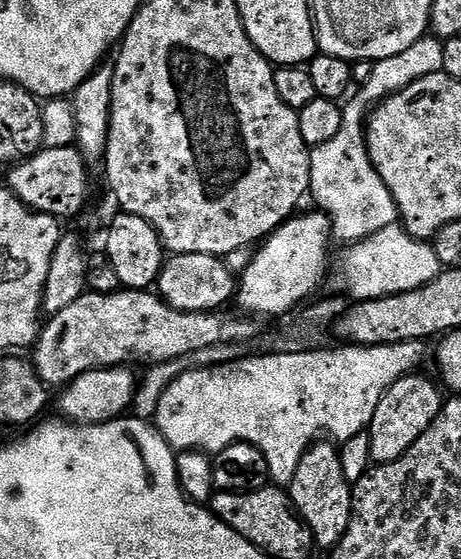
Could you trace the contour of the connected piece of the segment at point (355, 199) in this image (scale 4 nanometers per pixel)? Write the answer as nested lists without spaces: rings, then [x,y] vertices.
[[[426,34],[419,38],[419,42],[414,42],[412,46],[407,46],[400,54],[395,54],[392,58],[383,58],[372,65],[369,77],[365,80],[365,85],[361,88],[361,100],[344,101],[341,113],[343,123],[339,125],[339,131],[335,133],[335,138],[330,138],[328,142],[323,142],[323,146],[312,149],[309,154],[309,165],[311,166],[311,178],[309,179],[308,195],[313,196],[313,200],[318,209],[324,212],[333,222],[333,235],[339,241],[346,240],[346,245],[357,244],[373,236],[384,227],[398,223],[399,217],[395,198],[391,198],[391,190],[387,190],[387,182],[379,178],[375,166],[369,157],[369,147],[365,141],[365,129],[367,127],[367,117],[371,111],[371,106],[376,106],[381,101],[386,100],[391,94],[411,86],[419,78],[427,78],[436,72],[444,72],[443,50],[444,43],[432,34]]]

